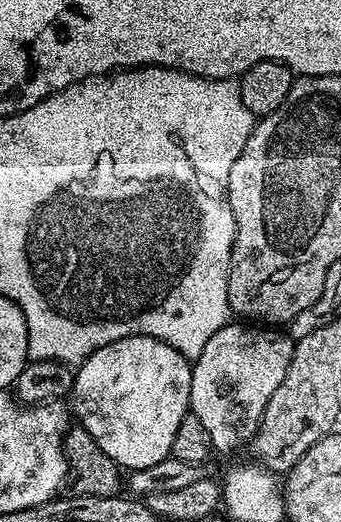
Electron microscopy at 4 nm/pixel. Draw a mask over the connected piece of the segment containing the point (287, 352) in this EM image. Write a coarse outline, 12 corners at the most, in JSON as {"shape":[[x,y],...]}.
{"shape":[[225,324],[192,361],[216,451],[252,441],[294,337]]}

